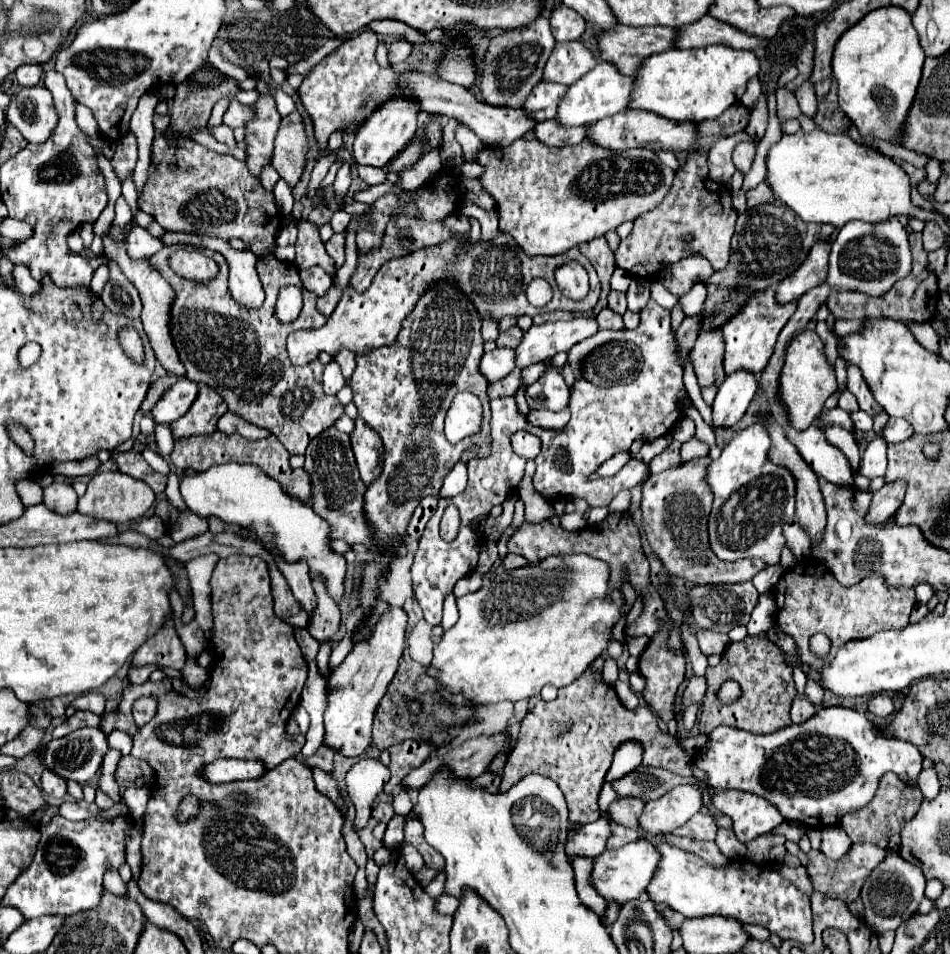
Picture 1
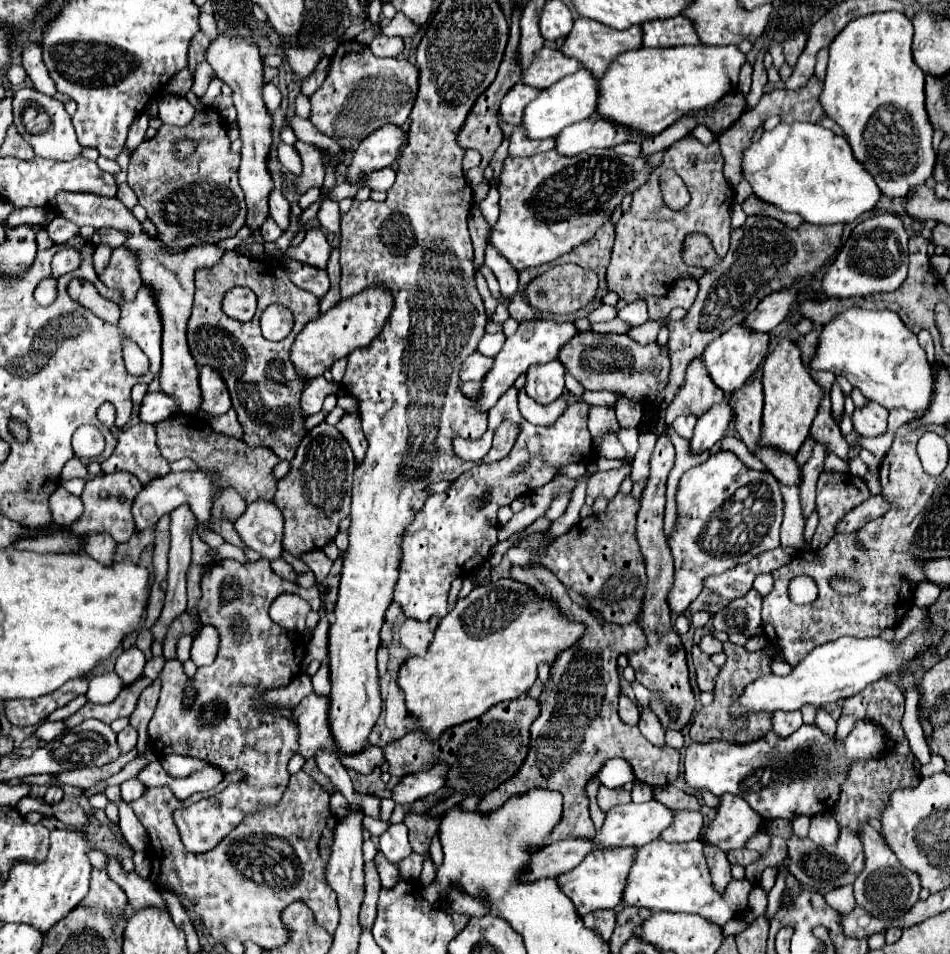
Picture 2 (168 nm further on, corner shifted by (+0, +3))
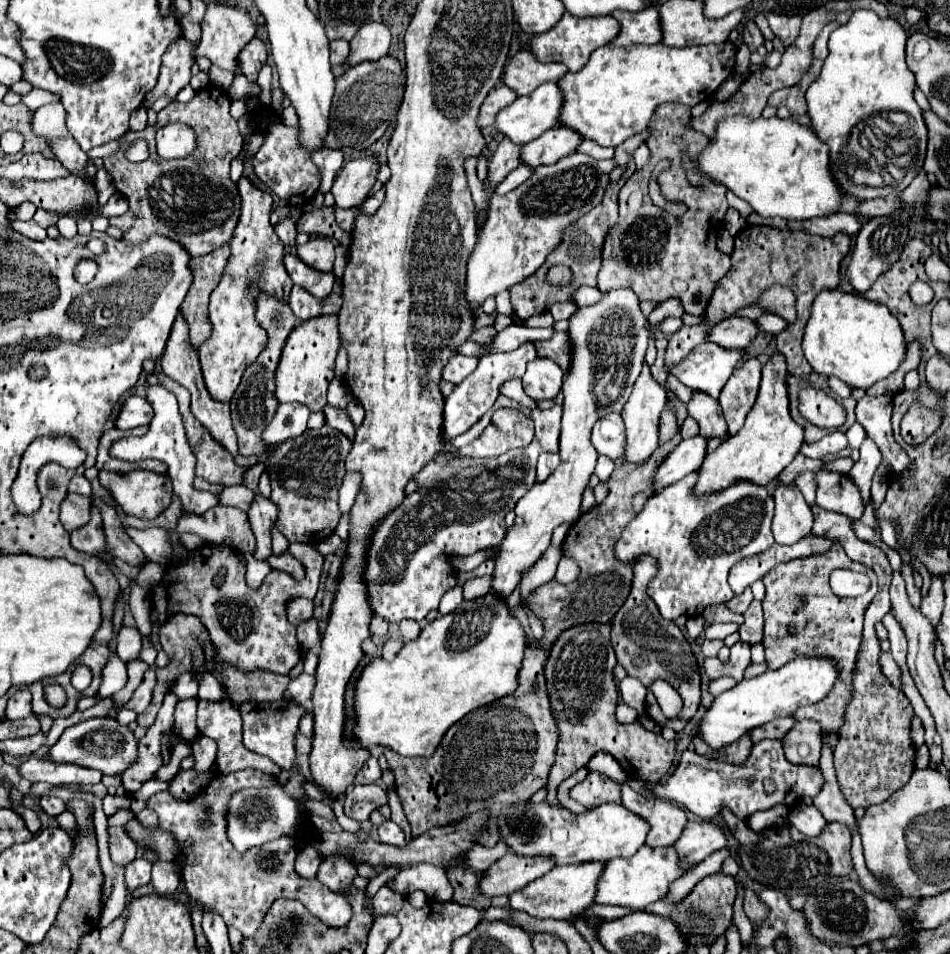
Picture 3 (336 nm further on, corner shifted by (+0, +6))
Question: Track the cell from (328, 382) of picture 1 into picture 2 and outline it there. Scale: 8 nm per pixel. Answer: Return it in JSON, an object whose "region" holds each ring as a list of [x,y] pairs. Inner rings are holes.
{"region":[[[323,376],[307,382],[303,394],[301,394],[301,416],[317,414],[323,406],[323,400],[329,392],[339,392],[339,386],[335,382],[327,382]]]}

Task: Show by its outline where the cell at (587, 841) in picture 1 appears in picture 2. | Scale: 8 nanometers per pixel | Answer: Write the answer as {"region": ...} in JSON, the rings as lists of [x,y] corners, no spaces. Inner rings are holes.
{"region":[[[587,838],[553,842],[531,856],[521,878],[527,882],[535,882],[541,878],[555,878],[561,872],[575,868],[583,860],[583,856],[587,856],[587,852],[591,850],[593,848],[591,844],[587,844]]]}

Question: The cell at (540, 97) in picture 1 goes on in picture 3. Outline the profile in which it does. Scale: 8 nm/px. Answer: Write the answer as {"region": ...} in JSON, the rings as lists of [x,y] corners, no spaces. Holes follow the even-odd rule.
{"region":[[[505,85],[499,89],[493,89],[487,99],[481,105],[481,113],[477,119],[479,127],[489,127],[495,123],[495,113],[499,113],[499,109],[505,109],[511,101],[515,101],[517,95],[511,93],[511,89],[507,89]]]}

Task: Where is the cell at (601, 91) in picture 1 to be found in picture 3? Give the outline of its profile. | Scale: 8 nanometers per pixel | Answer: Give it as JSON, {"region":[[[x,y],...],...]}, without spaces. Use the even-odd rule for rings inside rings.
{"region":[[[543,83],[539,85],[531,95],[525,97],[517,97],[515,103],[511,103],[509,107],[505,107],[495,121],[495,127],[509,137],[513,143],[517,145],[525,145],[533,139],[537,139],[539,135],[543,135],[547,129],[559,125],[559,109],[563,107],[563,95],[557,83]]]}

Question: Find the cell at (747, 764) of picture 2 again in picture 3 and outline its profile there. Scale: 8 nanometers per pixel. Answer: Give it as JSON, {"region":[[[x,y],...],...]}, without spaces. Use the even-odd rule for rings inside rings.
{"region":[[[767,739],[753,745],[751,755],[743,765],[731,765],[719,759],[701,757],[693,749],[687,749],[665,785],[635,779],[629,779],[627,783],[637,793],[643,793],[643,789],[649,785],[657,797],[673,801],[703,819],[715,817],[719,813],[721,803],[729,805],[739,819],[749,819],[755,811],[765,811],[775,805],[787,805],[787,797],[815,797],[823,787],[823,781],[825,779],[817,765],[791,765],[791,761],[785,759],[781,741]]]}

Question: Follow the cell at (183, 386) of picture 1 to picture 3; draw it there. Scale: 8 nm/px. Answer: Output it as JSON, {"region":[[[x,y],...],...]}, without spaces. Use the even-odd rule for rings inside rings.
{"region":[[[133,395],[125,401],[125,405],[117,417],[117,427],[119,429],[133,429],[139,425],[149,425],[153,415],[155,413],[151,409],[151,403],[147,403],[145,397]]]}

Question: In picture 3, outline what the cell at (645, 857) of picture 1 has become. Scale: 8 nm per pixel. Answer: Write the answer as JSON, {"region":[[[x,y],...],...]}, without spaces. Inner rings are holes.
{"region":[[[589,861],[587,865],[561,865],[545,873],[543,877],[531,881],[525,889],[519,889],[517,893],[509,895],[511,907],[519,911],[527,911],[533,917],[551,917],[551,919],[575,919],[583,909],[589,909],[591,903],[595,903],[595,881],[599,881],[599,869],[603,869],[605,863],[595,865]]]}

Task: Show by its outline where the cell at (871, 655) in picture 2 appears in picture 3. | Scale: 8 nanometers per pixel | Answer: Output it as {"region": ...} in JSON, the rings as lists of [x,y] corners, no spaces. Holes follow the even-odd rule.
{"region":[[[795,657],[795,661],[789,661],[781,669],[767,669],[765,673],[743,679],[733,689],[721,693],[717,699],[713,699],[711,707],[699,721],[699,733],[701,737],[711,745],[711,749],[725,747],[733,741],[737,741],[743,733],[751,731],[753,727],[759,727],[767,721],[789,717],[799,707],[811,705],[827,697],[827,693],[833,689],[835,681],[839,679],[839,665],[827,657]]]}

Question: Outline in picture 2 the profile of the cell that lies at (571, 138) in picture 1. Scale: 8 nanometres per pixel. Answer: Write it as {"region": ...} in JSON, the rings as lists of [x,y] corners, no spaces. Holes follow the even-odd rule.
{"region":[[[515,126],[513,132],[511,132],[511,138],[509,138],[509,156],[521,156],[521,158],[527,158],[527,156],[533,156],[533,154],[539,154],[539,152],[547,152],[547,150],[553,150],[555,148],[555,140],[553,138],[547,138],[547,140],[527,140],[523,136],[523,128]]]}

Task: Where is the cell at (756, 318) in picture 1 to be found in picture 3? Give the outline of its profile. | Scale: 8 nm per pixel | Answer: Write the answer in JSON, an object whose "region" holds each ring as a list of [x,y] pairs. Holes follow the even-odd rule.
{"region":[[[705,341],[697,345],[679,365],[671,367],[671,373],[693,391],[705,391],[711,397],[719,397],[723,385],[743,359],[743,349],[719,349]]]}

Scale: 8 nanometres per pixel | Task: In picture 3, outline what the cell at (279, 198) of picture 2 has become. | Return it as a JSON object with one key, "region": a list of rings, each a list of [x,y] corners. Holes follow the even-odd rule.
{"region":[[[289,217],[281,219],[281,221],[275,225],[275,233],[279,235],[279,239],[281,239],[285,245],[295,247],[295,235],[297,235],[297,231],[295,231],[295,223],[293,223]]]}

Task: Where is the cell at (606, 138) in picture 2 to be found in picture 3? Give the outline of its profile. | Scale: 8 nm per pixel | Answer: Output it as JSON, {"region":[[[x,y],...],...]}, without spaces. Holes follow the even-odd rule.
{"region":[[[557,125],[549,131],[545,131],[535,141],[523,145],[521,159],[525,165],[537,167],[537,165],[553,165],[559,159],[575,153],[575,149],[583,143],[583,137],[575,137],[571,129],[565,125]]]}

